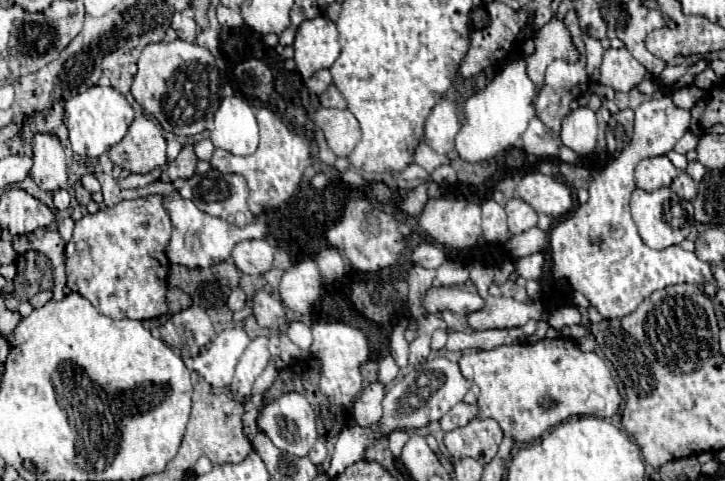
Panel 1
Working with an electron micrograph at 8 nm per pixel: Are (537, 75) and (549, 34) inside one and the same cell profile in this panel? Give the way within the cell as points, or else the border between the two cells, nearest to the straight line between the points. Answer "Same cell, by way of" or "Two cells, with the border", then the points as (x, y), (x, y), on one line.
Same cell, by way of (543, 55)

